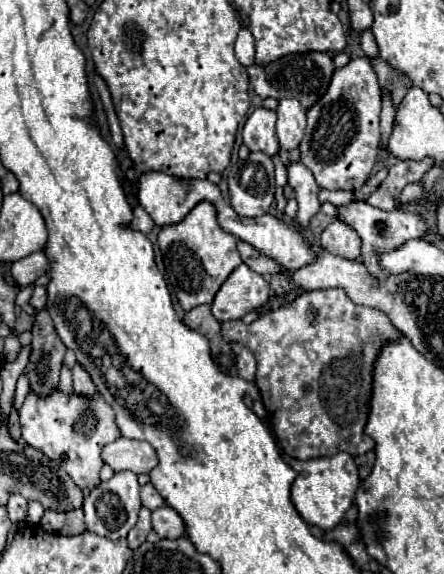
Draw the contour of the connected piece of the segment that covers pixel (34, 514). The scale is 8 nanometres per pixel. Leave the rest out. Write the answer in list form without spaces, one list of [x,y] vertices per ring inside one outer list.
[[[29,502],[29,510],[27,510],[27,522],[29,524],[39,524],[41,516],[43,516],[45,508],[39,502]]]

